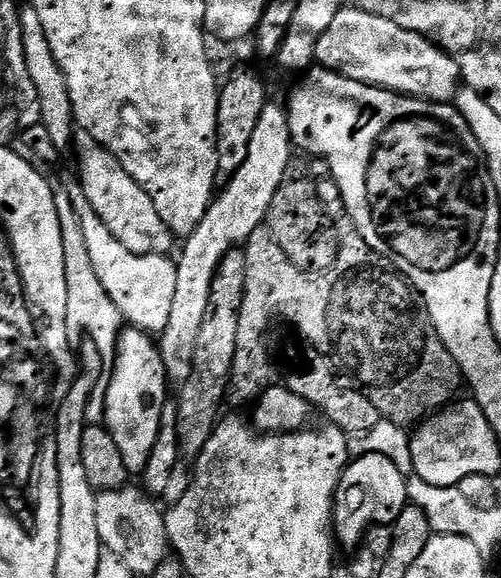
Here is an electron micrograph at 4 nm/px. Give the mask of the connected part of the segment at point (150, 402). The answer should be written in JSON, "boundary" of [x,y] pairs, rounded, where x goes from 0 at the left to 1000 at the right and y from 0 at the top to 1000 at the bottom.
{"boundary":[[[248,566],[238,576],[222,637],[222,659],[214,664],[214,687],[206,692],[204,732],[234,768],[255,818],[281,820],[311,770],[321,709],[337,690],[337,659],[317,597],[295,576],[277,567]]]}

